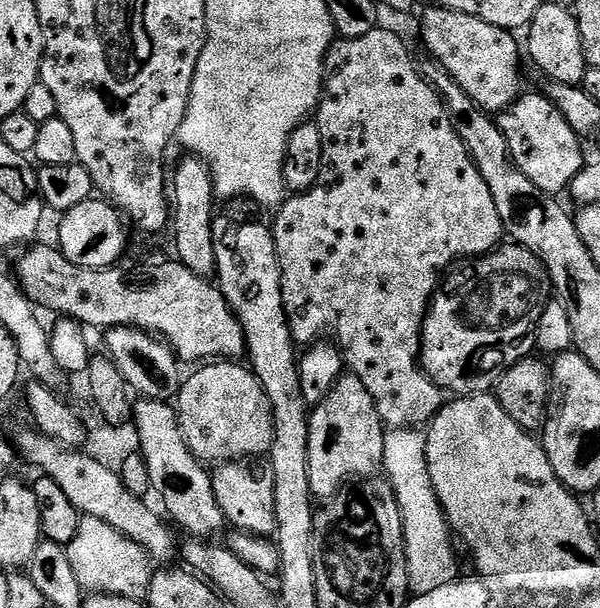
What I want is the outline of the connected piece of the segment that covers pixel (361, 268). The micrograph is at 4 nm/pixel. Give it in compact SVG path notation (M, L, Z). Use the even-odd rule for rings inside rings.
M375 29L372 33L364 33L364 37L351 39L339 38L330 46L326 55L326 78L322 89L321 110L326 110L326 123L324 122L324 161L322 178L311 189L294 193L277 208L278 220L272 223L274 244L278 250L280 273L282 274L282 292L284 293L284 309L292 329L295 344L309 345L317 343L327 334L329 327L334 327L345 315L374 315L374 332L369 335L366 331L354 331L350 323L342 327L340 346L354 362L353 374L364 381L370 396L374 398L376 409L380 413L383 424L387 428L400 427L421 428L429 424L430 420L438 414L444 402L444 392L438 384L433 383L422 369L420 356L422 353L422 322L426 319L426 310L430 308L440 282L440 276L455 261L465 260L467 257L489 255L503 242L504 228L500 214L496 211L496 204L488 185L484 185L484 177L476 169L472 157L468 153L466 143L460 141L456 129L450 120L446 103L429 81L418 72L415 56L410 56L406 43L394 31Z

